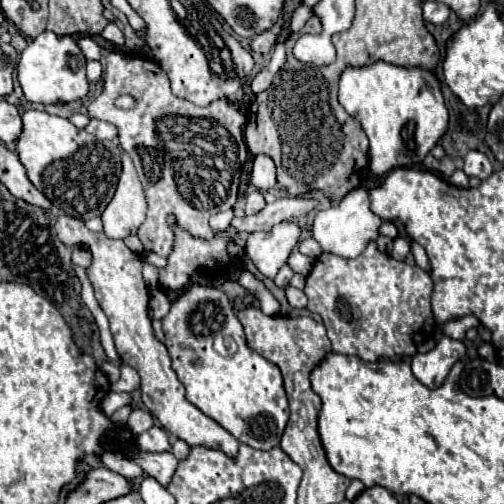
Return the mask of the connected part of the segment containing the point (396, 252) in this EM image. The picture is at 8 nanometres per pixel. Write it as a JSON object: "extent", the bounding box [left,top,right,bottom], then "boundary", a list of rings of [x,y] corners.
{"extent":[392,237,410,260],"boundary":[[[397,237],[394,239],[394,247],[392,251],[392,257],[396,260],[404,260],[404,258],[410,252],[410,245],[405,237]]]}

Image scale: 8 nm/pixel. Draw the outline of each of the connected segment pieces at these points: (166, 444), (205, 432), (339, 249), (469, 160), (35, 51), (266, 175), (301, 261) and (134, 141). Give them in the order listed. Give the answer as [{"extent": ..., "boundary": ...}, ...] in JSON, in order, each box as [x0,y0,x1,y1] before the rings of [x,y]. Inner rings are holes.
[{"extent":[136,425,170,451],"boundary":[[[154,425],[154,427],[150,427],[148,431],[140,433],[138,439],[136,439],[136,443],[138,443],[138,447],[144,449],[144,451],[170,451],[170,437],[168,437],[168,433],[166,433],[162,427],[158,427],[158,425]]]},{"extent":[56,215,238,455],"boundary":[[[60,215],[56,219],[56,233],[66,247],[82,245],[92,251],[92,265],[86,269],[86,275],[94,287],[94,297],[98,299],[102,311],[108,317],[116,351],[120,353],[124,363],[134,367],[140,375],[140,393],[146,409],[160,421],[164,429],[168,429],[174,437],[184,439],[190,447],[206,445],[222,449],[226,455],[236,455],[238,441],[184,397],[184,387],[172,371],[168,351],[164,343],[160,343],[152,333],[148,315],[150,293],[142,279],[140,255],[132,253],[122,239],[110,239],[104,233],[92,233],[80,217]]]},{"extent":[312,187,384,259],"boundary":[[[360,187],[352,193],[348,193],[340,205],[332,205],[324,211],[318,211],[318,215],[314,217],[312,235],[320,243],[322,251],[350,259],[350,257],[360,255],[360,251],[364,251],[364,247],[368,243],[378,239],[382,223],[384,221],[378,215],[374,215],[370,209],[370,189]]]},{"extent":[464,151,492,181],"boundary":[[[468,151],[464,157],[464,173],[468,177],[478,177],[480,181],[484,181],[492,173],[492,165],[484,153]]]},{"extent":[18,33,90,105],"boundary":[[[40,33],[24,51],[18,63],[18,83],[30,103],[56,105],[74,103],[88,95],[90,83],[86,77],[86,57],[78,49],[74,37],[60,37],[56,33]]]},{"extent":[250,155,276,191],"boundary":[[[256,155],[254,157],[250,183],[260,191],[268,191],[276,185],[276,165],[268,155]]]},{"extent":[288,251,314,277],"boundary":[[[294,251],[294,253],[288,257],[288,263],[290,263],[290,267],[292,267],[296,273],[300,273],[300,275],[306,277],[306,275],[310,273],[310,269],[312,269],[314,259],[308,257],[308,255],[302,255],[300,251]]]},{"extent":[88,51,248,257],"boundary":[[[112,51],[106,59],[104,69],[104,89],[102,93],[88,105],[88,115],[94,119],[108,121],[118,127],[120,145],[128,151],[128,155],[134,161],[134,167],[138,171],[138,177],[144,185],[144,195],[148,201],[148,215],[146,221],[138,227],[138,239],[142,241],[146,251],[158,253],[160,257],[168,257],[172,253],[174,245],[174,229],[168,223],[168,217],[176,217],[176,225],[180,225],[184,231],[188,231],[196,239],[212,239],[212,229],[208,225],[210,215],[218,211],[232,209],[238,195],[238,183],[240,183],[240,169],[242,163],[248,159],[248,147],[244,141],[244,125],[246,117],[226,99],[212,101],[208,107],[198,107],[194,103],[188,103],[184,99],[178,99],[170,91],[168,75],[164,75],[162,67],[154,61],[140,59],[140,57],[128,57],[118,51]],[[122,93],[128,93],[138,99],[138,105],[130,111],[116,109],[114,99]]]}]

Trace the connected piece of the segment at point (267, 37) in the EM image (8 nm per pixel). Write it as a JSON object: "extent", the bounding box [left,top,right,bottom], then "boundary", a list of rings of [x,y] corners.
{"extent":[251,30,277,54],"boundary":[[[270,30],[261,33],[254,37],[251,41],[251,50],[253,52],[267,54],[269,53],[277,42],[277,37]]]}

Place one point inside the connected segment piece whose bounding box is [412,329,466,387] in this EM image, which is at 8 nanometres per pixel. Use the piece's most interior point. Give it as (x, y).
(431, 368)

